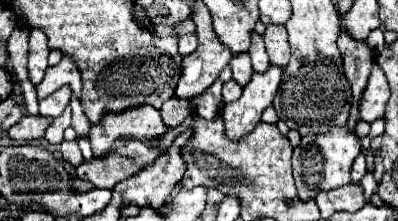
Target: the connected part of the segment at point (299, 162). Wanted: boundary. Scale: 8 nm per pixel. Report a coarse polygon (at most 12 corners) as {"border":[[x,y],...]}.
{"border":[[347,127],[293,149],[301,201],[351,183],[361,139]]}

